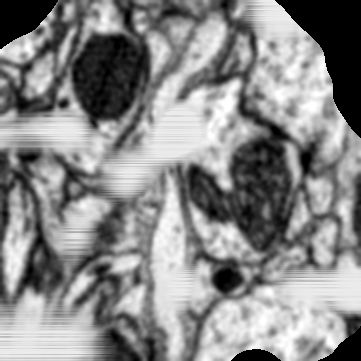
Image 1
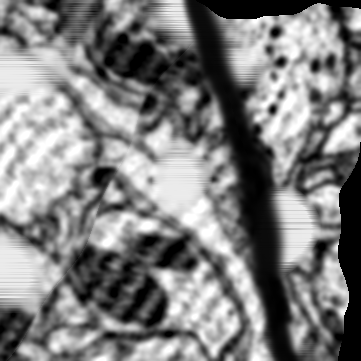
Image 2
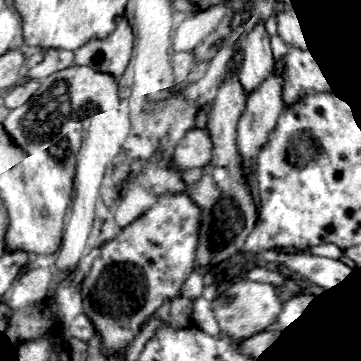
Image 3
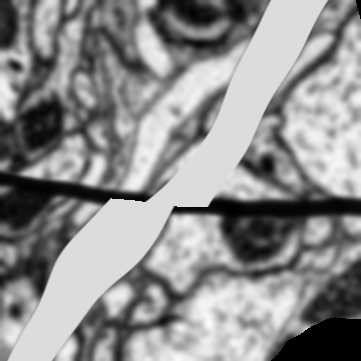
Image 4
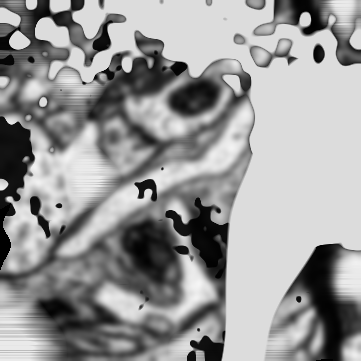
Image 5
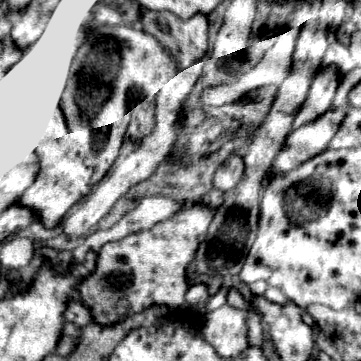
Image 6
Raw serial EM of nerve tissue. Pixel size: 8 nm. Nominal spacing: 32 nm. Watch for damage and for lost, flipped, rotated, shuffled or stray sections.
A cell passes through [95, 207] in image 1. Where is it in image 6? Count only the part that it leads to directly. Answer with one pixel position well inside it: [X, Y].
[227, 175]

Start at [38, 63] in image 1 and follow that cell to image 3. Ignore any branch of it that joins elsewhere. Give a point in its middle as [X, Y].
[181, 311]

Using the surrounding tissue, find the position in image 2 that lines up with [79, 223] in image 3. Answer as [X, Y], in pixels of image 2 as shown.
[239, 278]

